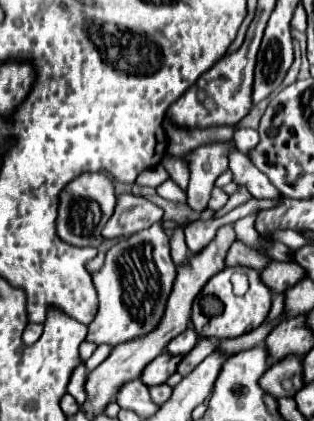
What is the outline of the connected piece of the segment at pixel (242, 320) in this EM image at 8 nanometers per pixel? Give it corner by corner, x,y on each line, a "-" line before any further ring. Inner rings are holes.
224,268
222,272
218,272
214,278
210,278
210,282
204,286
204,290
200,292
200,296
194,300
194,308
192,308
192,324
196,328
196,332
204,338
236,338
242,336
254,328
258,328
272,306
272,292
270,288
262,282
260,272
254,268
246,268
244,272
250,276
250,290
246,296
236,296
232,292
232,282
230,276
236,272
238,268

